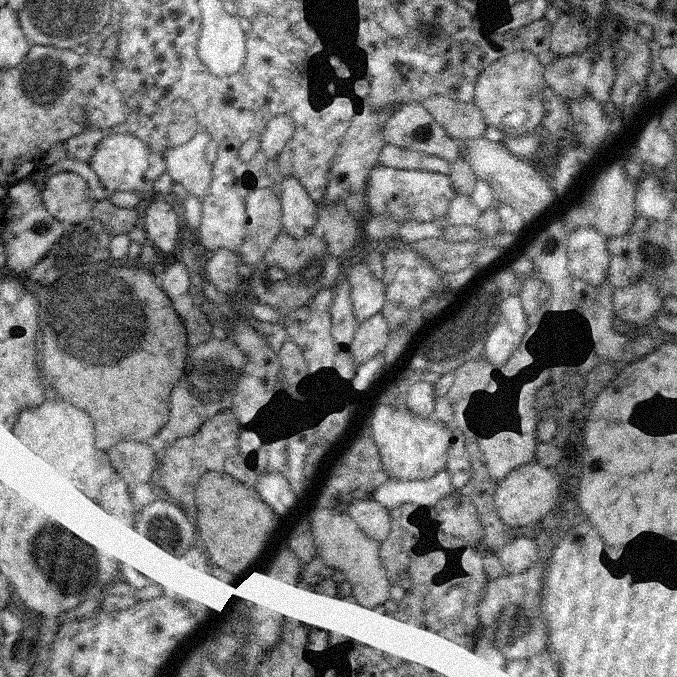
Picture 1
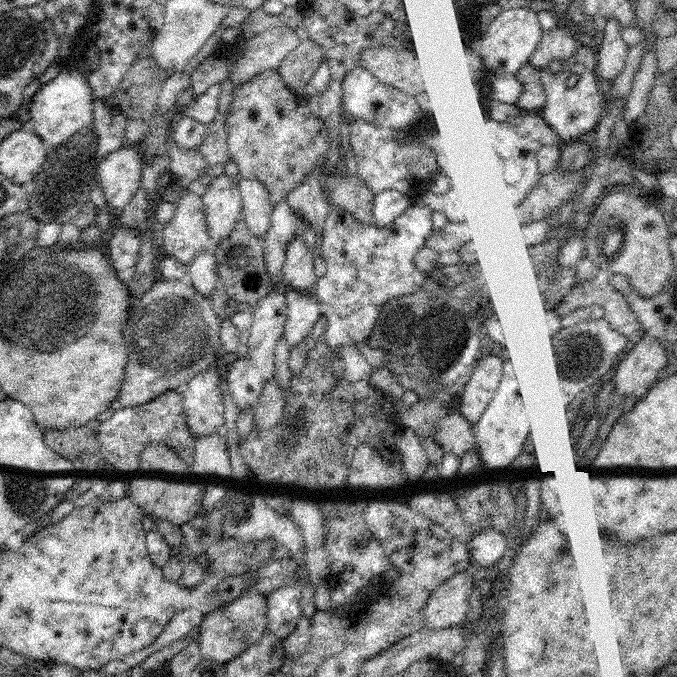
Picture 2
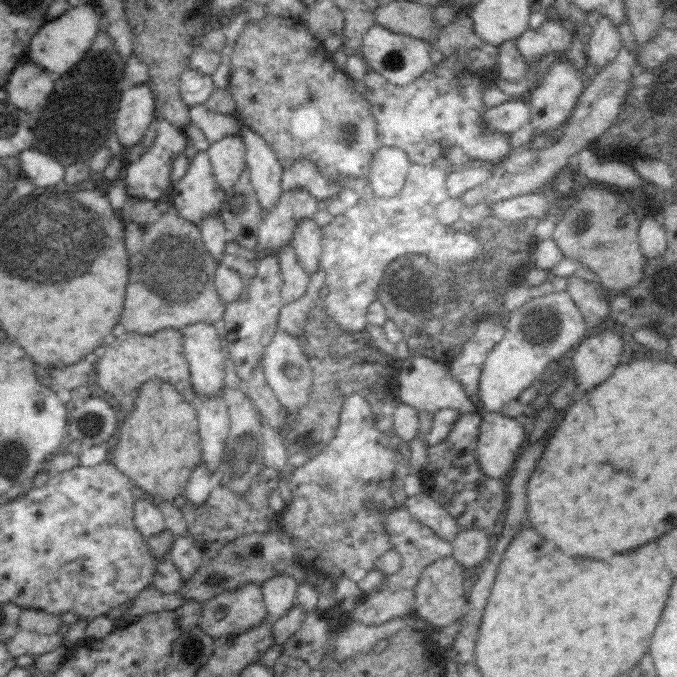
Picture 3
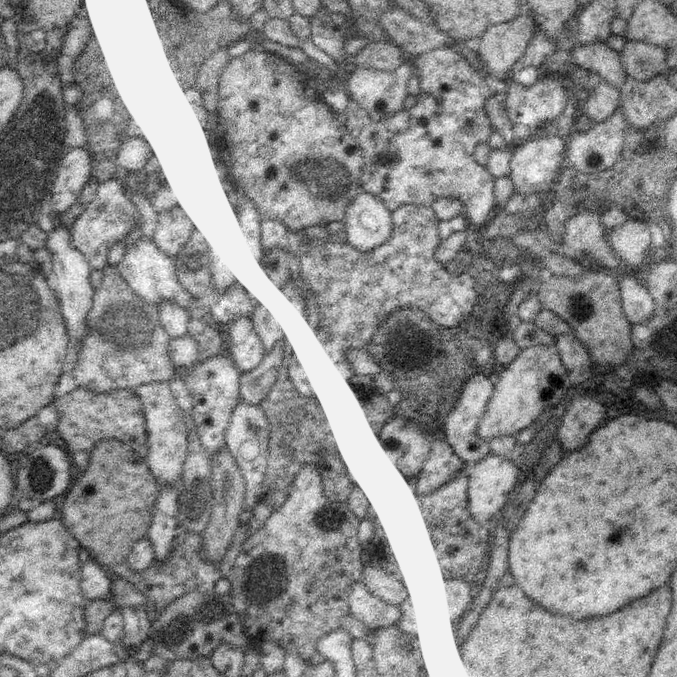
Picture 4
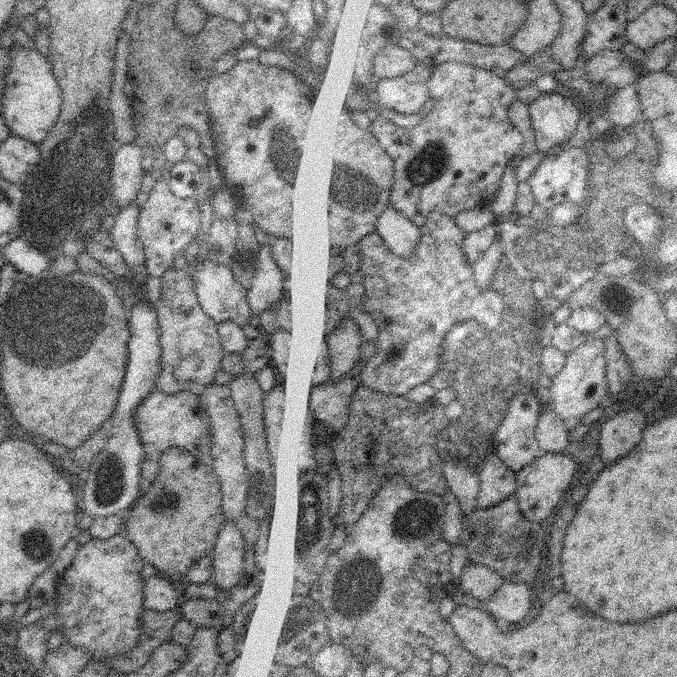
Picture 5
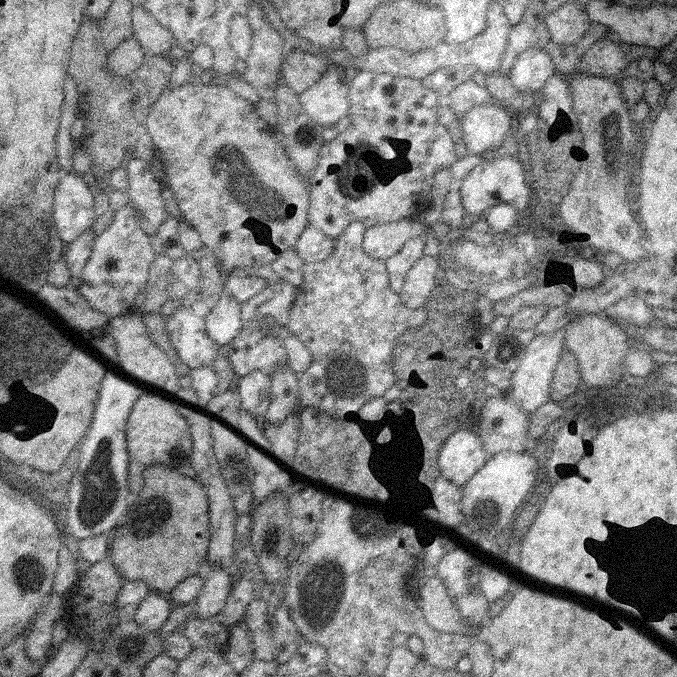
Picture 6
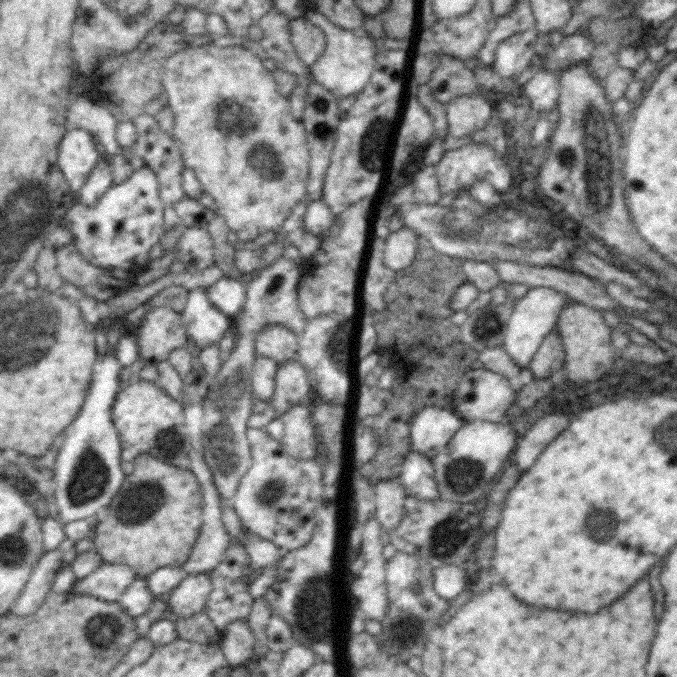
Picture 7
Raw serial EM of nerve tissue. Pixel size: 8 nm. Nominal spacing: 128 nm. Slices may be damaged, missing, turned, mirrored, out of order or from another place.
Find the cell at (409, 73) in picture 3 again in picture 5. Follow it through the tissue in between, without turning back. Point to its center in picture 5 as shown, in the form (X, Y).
(408, 94)

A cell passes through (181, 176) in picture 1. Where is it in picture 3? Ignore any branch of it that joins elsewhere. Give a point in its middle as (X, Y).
(216, 127)

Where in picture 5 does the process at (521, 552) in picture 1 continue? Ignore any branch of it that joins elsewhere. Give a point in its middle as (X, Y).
(512, 602)

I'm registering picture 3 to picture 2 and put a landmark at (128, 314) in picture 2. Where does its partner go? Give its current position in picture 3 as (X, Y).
(133, 247)

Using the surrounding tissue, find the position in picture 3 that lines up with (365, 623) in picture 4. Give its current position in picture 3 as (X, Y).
(416, 564)

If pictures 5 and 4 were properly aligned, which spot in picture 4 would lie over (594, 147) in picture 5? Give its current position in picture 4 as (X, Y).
(570, 152)

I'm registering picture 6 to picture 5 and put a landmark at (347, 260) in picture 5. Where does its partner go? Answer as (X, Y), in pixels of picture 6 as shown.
(277, 277)

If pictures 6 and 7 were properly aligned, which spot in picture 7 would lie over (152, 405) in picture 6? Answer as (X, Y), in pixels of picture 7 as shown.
(141, 392)

